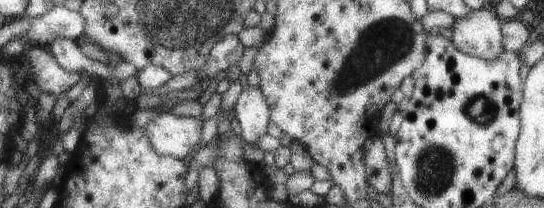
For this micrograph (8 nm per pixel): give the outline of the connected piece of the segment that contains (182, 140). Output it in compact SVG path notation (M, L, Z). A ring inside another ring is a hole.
M162 112L144 129L151 139L151 145L160 155L184 159L198 145L203 122L201 117L175 116L170 112Z

